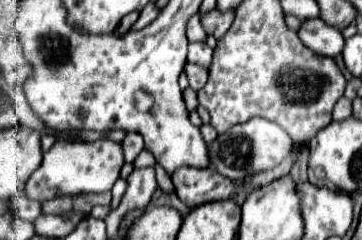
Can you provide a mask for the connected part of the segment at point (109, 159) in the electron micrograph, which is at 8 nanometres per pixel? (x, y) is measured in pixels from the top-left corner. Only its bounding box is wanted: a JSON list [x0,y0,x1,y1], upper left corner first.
[26,139,124,201]

